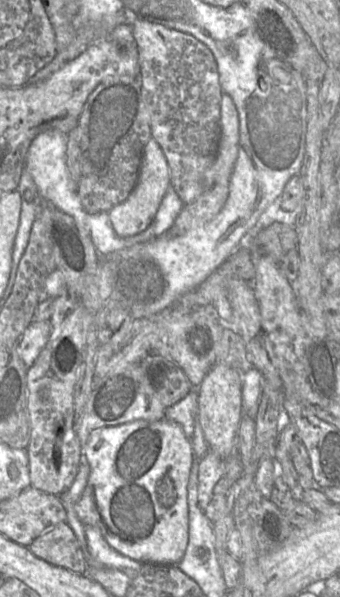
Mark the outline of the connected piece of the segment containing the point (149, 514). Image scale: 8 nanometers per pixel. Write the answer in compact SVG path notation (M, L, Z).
M166 418L93 430L83 449L89 465L84 496L74 509L85 526L98 524L107 543L142 564L177 565L189 540L187 483L194 451L182 427Z

